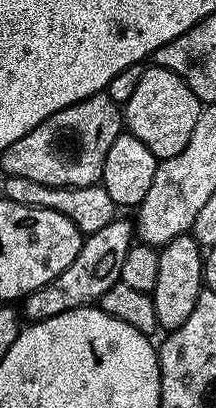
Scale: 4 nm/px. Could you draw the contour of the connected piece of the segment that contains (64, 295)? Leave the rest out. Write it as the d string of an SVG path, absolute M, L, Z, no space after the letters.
M115 218L110 224L103 226L103 230L95 230L93 233L86 235L75 262L71 262L71 266L67 266L67 270L63 270L63 274L59 274L54 280L47 282L47 286L43 286L39 290L35 290L30 296L24 297L25 312L23 308L23 316L24 319L26 316L26 321L36 322L47 318L55 318L59 314L67 314L67 310L96 305L101 296L107 294L107 290L111 290L111 286L118 284L123 270L123 258L127 258L127 250L135 242L134 221L132 219L121 219Z

